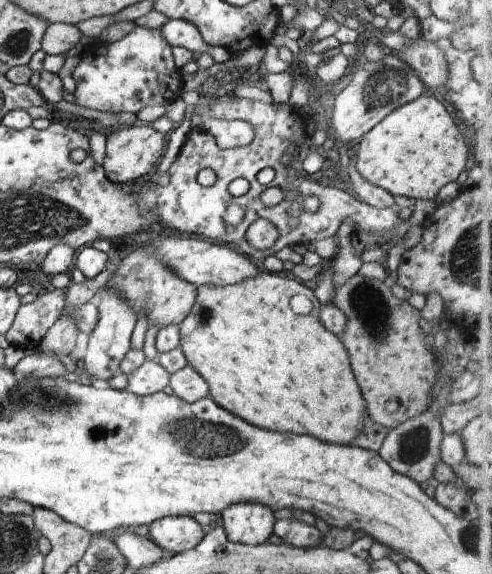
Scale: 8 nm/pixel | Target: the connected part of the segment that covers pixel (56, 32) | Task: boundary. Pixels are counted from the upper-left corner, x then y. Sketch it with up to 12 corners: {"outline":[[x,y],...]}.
{"outline":[[50,23],[41,50],[65,55],[85,37],[70,23]]}

